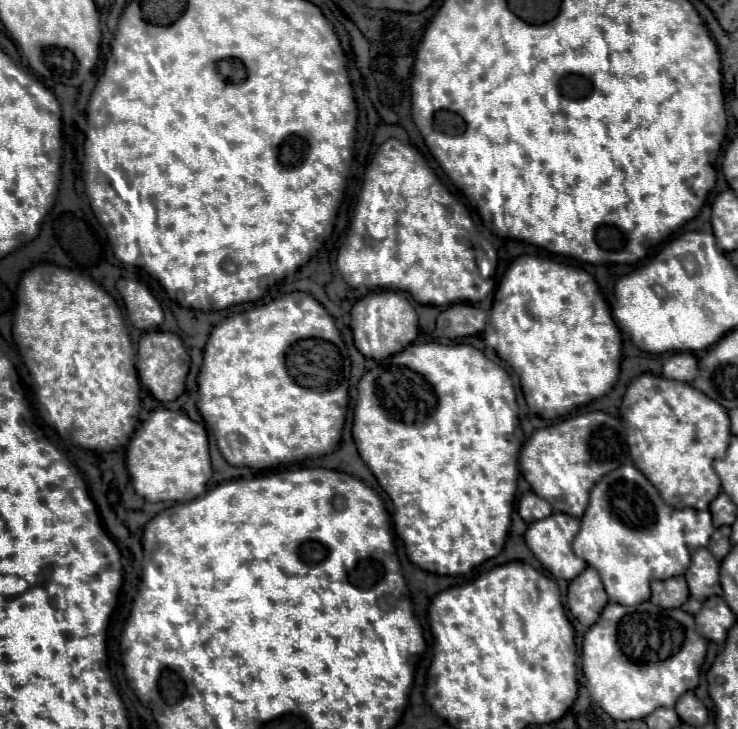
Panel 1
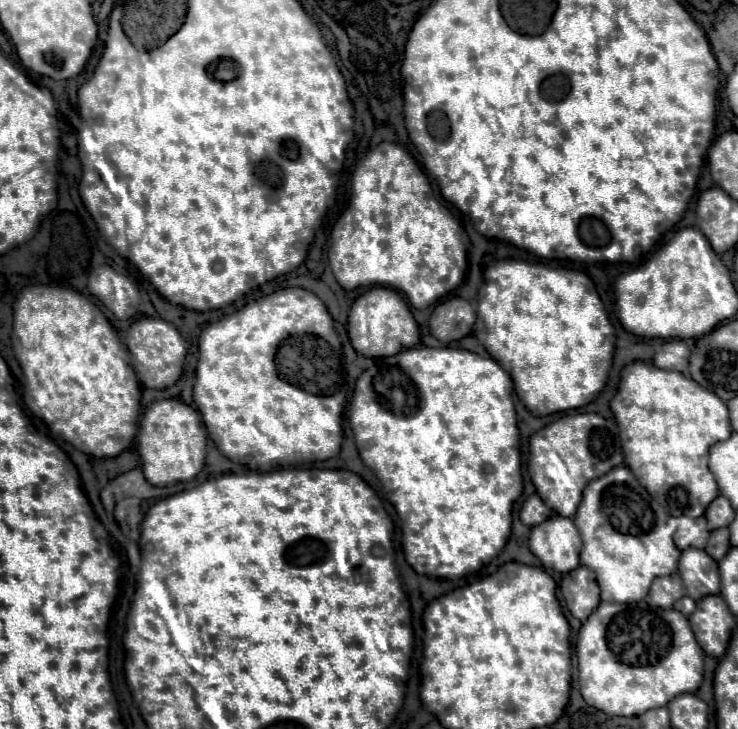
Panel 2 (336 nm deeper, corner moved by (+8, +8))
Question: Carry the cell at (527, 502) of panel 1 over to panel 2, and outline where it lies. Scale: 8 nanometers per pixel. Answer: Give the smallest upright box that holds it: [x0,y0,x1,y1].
[519,495,553,527]

